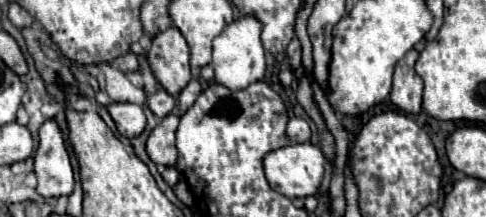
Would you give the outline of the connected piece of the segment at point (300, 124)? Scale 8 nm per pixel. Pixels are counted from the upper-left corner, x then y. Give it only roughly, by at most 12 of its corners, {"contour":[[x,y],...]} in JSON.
{"contour":[[291,117],[287,135],[291,143],[307,143],[311,137],[307,121]]}

